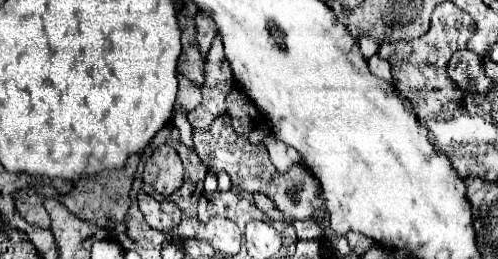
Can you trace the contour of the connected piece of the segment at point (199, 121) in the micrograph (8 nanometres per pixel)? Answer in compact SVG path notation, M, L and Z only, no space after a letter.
M219 37L213 41L205 57L205 83L203 83L203 103L193 109L187 119L195 129L207 131L211 123L225 113L225 97L231 93L235 79L223 57L223 43Z

